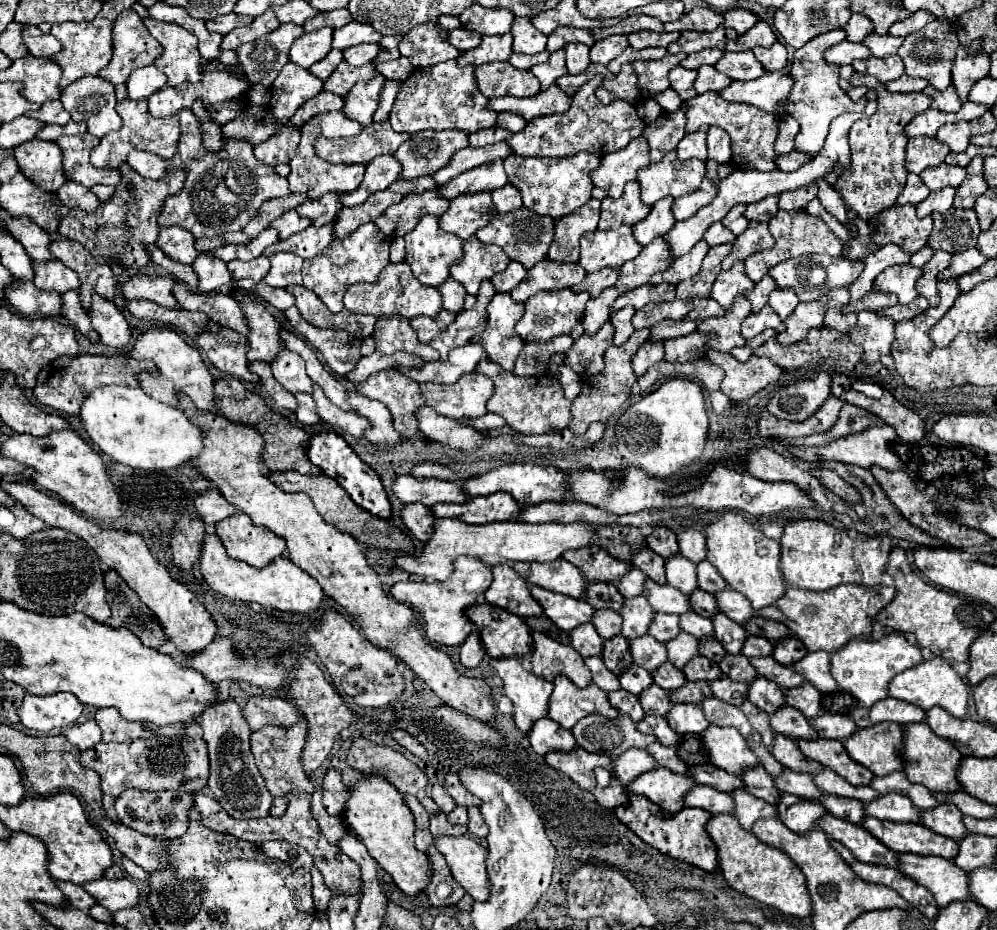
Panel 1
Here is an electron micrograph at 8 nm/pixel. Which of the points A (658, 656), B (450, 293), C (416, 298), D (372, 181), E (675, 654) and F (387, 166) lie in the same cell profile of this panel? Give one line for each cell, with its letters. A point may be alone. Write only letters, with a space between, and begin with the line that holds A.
A
B
C
D F
E

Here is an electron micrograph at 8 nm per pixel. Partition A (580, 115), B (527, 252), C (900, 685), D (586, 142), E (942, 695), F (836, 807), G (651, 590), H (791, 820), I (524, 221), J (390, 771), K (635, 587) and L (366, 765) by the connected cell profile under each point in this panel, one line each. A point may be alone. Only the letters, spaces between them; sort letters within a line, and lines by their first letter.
A D
B I
C E
F
G
H
J L
K

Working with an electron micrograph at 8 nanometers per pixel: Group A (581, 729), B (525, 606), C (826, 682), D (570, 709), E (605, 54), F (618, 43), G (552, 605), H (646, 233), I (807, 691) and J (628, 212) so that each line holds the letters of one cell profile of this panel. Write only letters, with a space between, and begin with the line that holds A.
A
B
C
D
E F
G
H
I
J

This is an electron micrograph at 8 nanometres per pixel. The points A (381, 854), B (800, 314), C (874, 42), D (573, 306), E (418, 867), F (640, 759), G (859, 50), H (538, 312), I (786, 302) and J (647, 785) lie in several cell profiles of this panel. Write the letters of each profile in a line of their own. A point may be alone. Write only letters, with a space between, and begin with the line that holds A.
A E
B
C
D H
F
G
I
J

